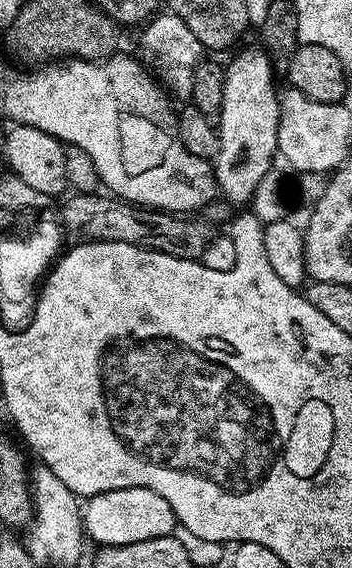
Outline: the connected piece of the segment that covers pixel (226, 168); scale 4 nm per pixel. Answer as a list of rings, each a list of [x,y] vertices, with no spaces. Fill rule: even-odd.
[[[260,47],[245,48],[224,69],[223,104],[216,121],[219,134],[219,154],[213,164],[220,195],[233,204],[248,205],[259,182],[274,171],[273,159],[278,159],[277,135],[281,117],[281,96],[273,81],[275,69],[268,52]]]

